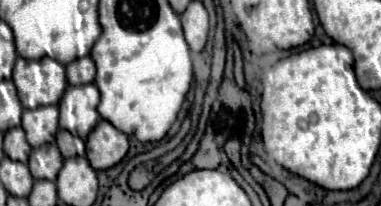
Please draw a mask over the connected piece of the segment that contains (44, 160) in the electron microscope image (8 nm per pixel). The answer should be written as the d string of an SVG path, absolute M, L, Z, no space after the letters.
M46 144L44 148L34 148L30 152L30 172L34 180L56 180L60 168L64 164L64 158L56 144Z

